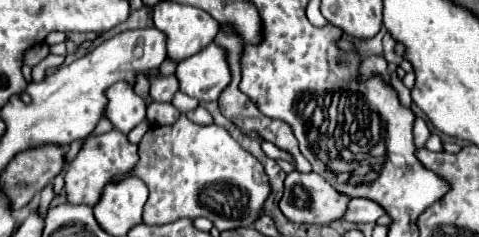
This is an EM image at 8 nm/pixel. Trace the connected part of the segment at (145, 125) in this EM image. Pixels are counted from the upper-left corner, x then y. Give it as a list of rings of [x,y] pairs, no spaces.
[[[143,119],[135,129],[131,129],[131,131],[127,133],[127,139],[129,139],[131,143],[139,143],[139,141],[141,141],[141,137],[147,133],[147,129],[149,129],[149,121],[147,121],[147,119]]]

